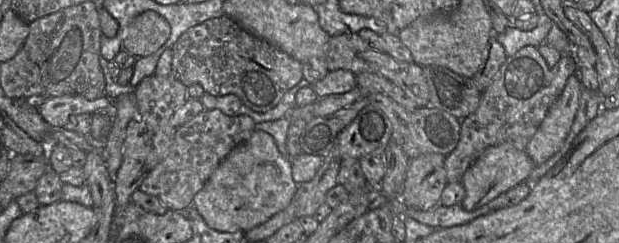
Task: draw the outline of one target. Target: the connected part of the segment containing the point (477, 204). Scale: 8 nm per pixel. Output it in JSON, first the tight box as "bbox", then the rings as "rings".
{"bbox":[460,142,535,211],"rings":[[[505,142],[488,147],[463,175],[461,182],[466,193],[460,205],[467,211],[483,207],[500,194],[527,181],[535,167],[525,150],[518,150],[511,143]]]}

